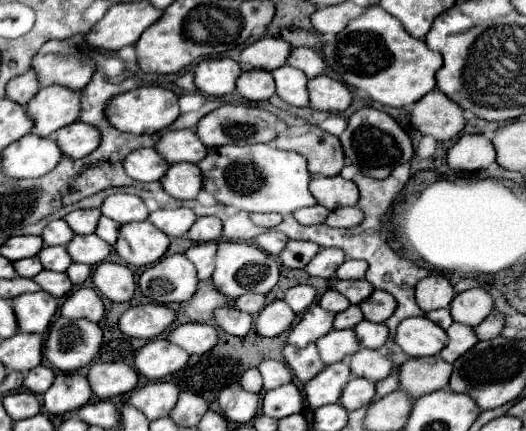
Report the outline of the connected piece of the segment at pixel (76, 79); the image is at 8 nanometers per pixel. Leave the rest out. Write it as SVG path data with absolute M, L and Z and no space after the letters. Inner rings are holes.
M36 55L32 69L38 73L40 85L64 85L82 91L92 79L96 63L92 59L78 59L72 55Z

